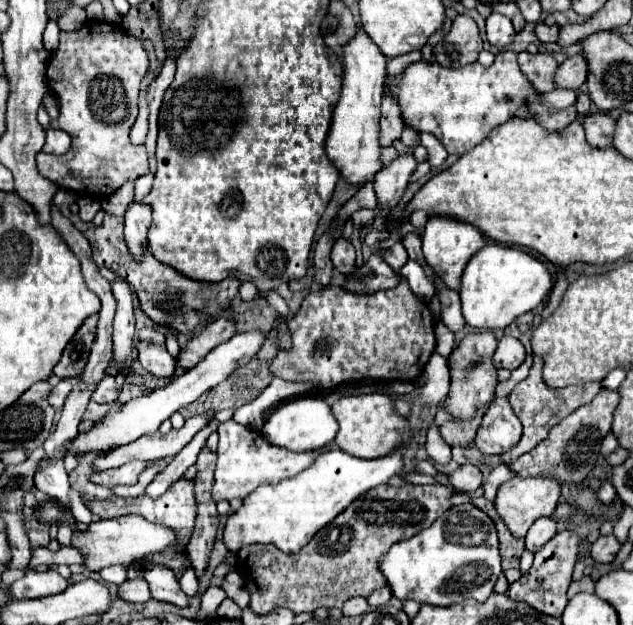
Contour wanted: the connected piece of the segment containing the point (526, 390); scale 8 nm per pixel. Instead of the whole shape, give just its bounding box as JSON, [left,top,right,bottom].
[501,356,601,462]

